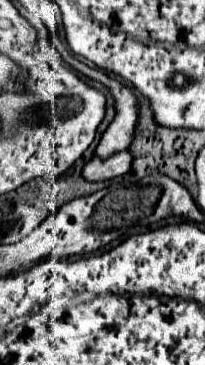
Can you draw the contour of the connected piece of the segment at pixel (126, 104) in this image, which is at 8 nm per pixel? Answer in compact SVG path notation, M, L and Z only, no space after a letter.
M57 34L53 36L52 42L54 42L54 46L56 46L63 60L68 62L74 70L86 74L86 76L92 78L92 80L102 82L104 86L110 88L112 96L116 98L116 118L114 118L114 122L108 126L108 130L104 132L104 136L102 136L102 140L100 140L100 144L98 144L98 148L96 148L96 156L108 158L110 154L116 154L116 152L126 150L126 148L132 144L132 140L134 140L134 130L136 130L136 126L138 126L138 116L140 116L138 98L136 98L126 86L120 86L120 88L118 88L118 82L112 80L106 72L102 72L102 70L98 70L98 68L90 68L90 66L86 66L84 62L80 62L80 60L75 58L72 52L68 50L68 46L65 47L62 39Z

